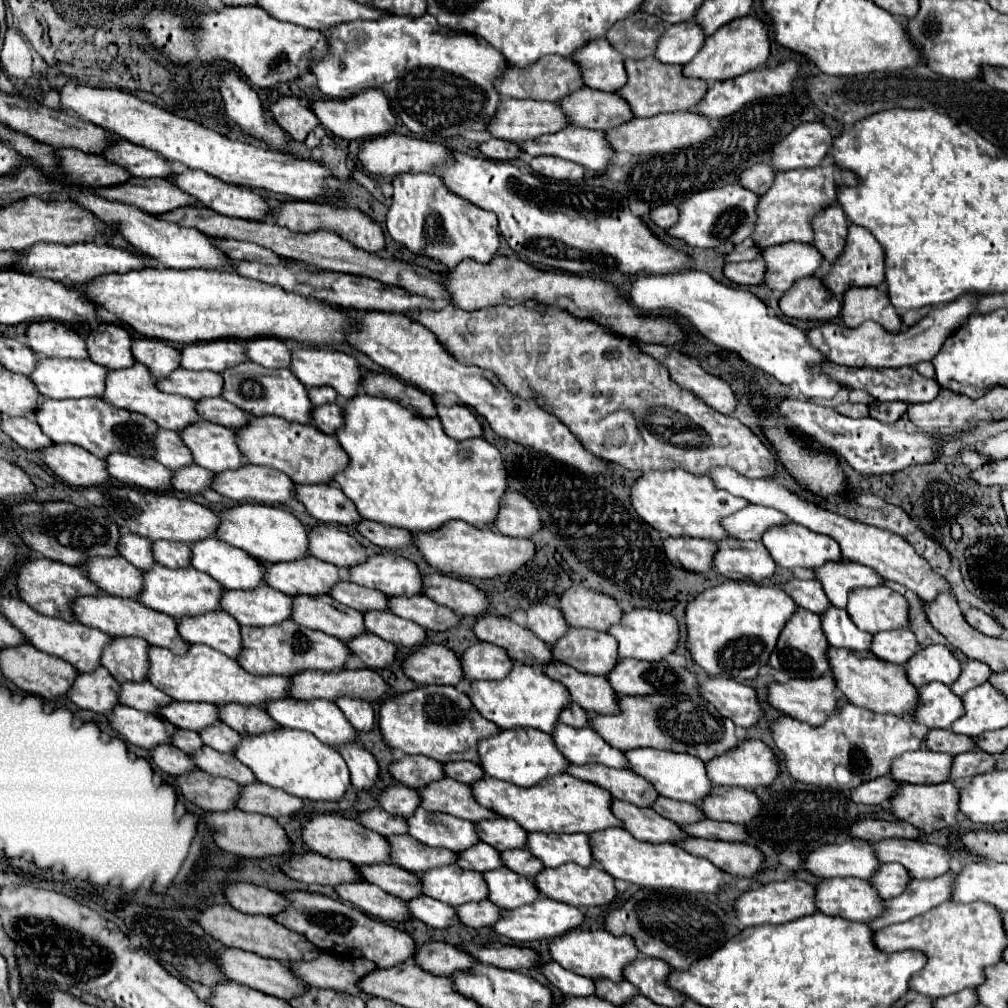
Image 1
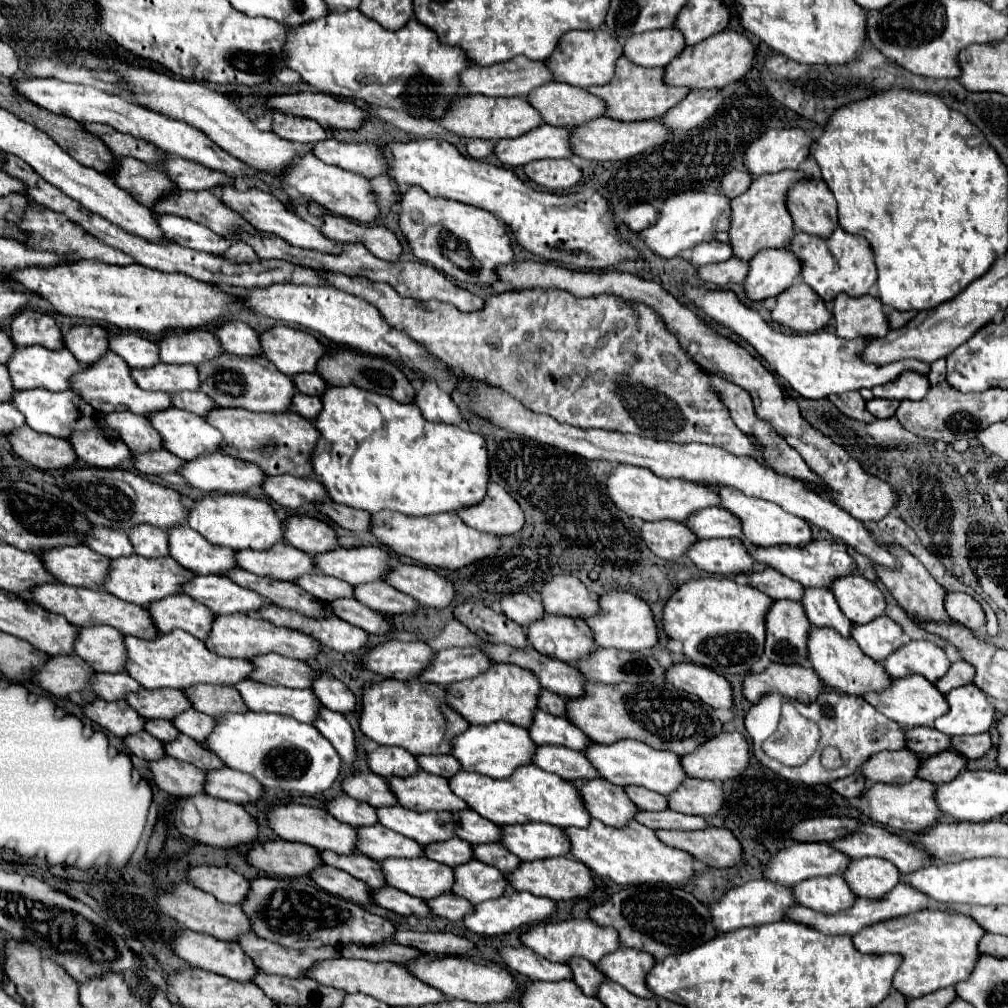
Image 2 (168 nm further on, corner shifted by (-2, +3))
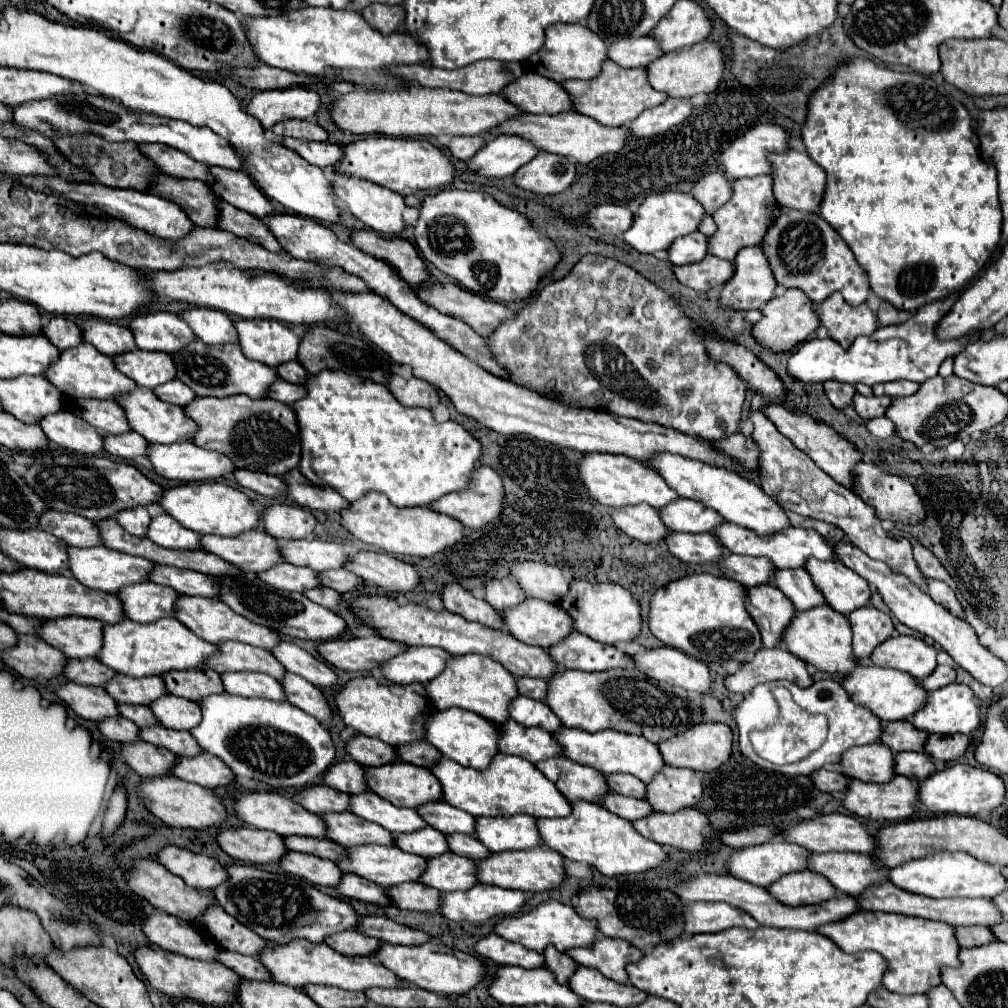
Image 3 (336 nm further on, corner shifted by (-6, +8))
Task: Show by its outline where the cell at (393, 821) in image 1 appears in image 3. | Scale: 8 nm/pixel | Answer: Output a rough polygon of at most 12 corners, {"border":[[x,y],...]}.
{"border":[[325,784],[307,786],[299,804],[305,810],[345,812],[351,796]]}

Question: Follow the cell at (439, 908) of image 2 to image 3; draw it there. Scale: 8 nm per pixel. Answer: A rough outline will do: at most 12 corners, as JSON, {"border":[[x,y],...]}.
{"border":[[419,882],[387,888],[403,910],[437,912],[441,892]]}

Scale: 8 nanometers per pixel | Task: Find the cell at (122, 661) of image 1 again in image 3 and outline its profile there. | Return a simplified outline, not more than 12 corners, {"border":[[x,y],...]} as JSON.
{"border":[[45,620],[41,638],[67,658],[97,658],[103,622]]}

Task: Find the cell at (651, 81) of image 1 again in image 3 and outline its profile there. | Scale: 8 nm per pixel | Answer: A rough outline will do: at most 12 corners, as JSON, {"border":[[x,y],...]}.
{"border":[[605,60],[597,78],[563,88],[579,114],[629,126],[669,98],[645,68]]}

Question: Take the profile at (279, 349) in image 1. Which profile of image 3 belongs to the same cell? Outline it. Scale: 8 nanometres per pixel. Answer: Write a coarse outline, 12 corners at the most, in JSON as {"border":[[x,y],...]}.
{"border":[[191,308],[181,318],[205,344],[235,344],[235,322],[221,310]]}

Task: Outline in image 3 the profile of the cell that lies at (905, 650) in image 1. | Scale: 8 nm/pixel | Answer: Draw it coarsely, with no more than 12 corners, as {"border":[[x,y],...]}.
{"border":[[873,608],[849,614],[853,652],[869,658],[895,632],[889,614]]}

